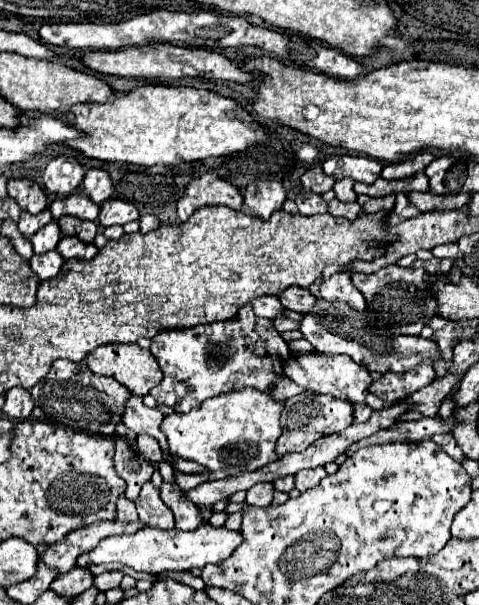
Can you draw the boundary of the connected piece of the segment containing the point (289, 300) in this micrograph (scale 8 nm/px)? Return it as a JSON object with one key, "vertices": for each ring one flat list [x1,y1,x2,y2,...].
{"vertices":[[288,287,284,289,280,295,278,295,280,303,284,309,290,309,290,311,298,311,298,313,306,313,306,311,314,311,314,301,316,297,308,291,308,289,302,289,302,287]]}

